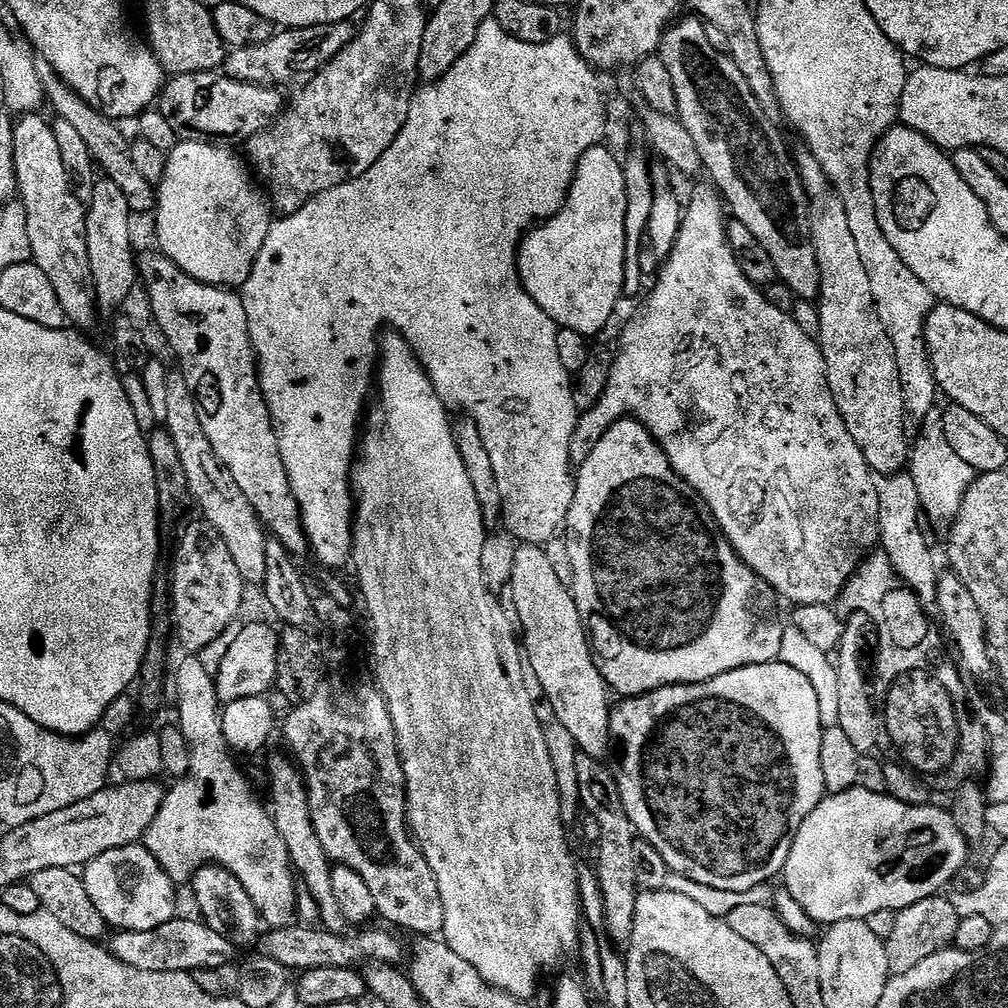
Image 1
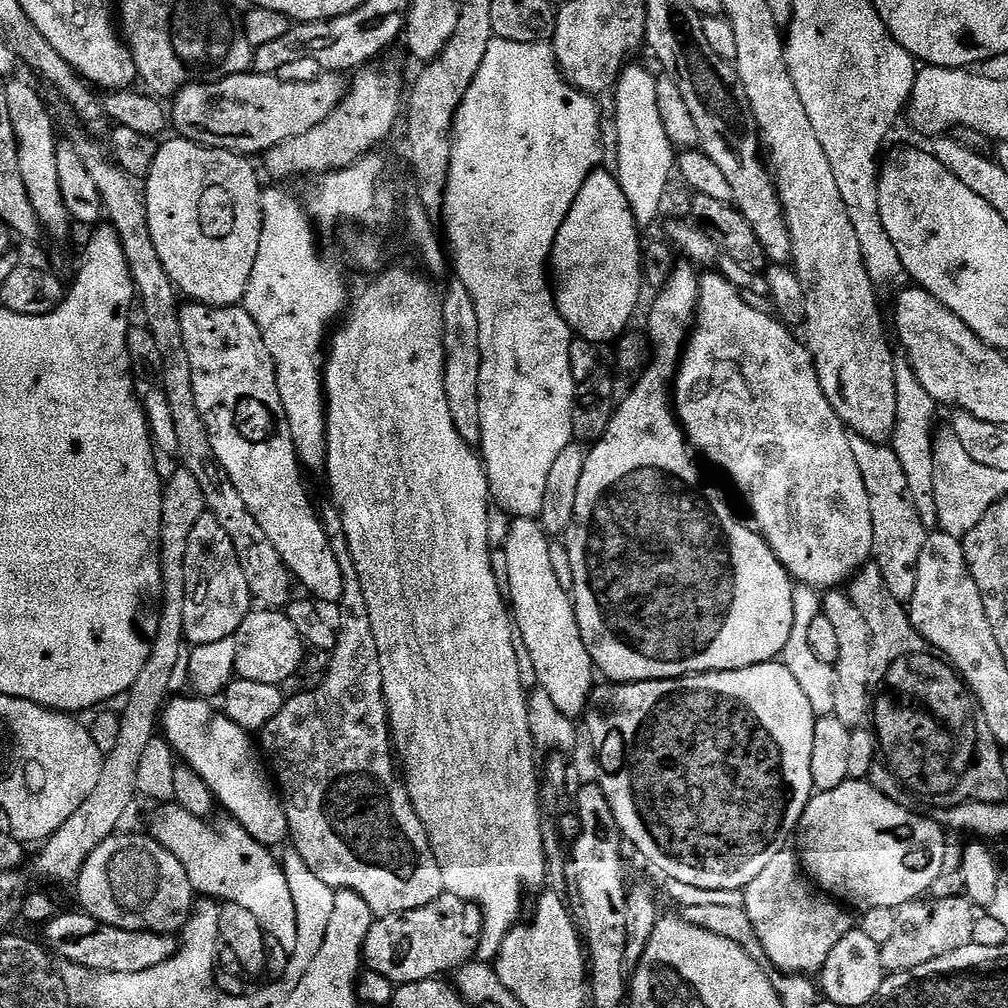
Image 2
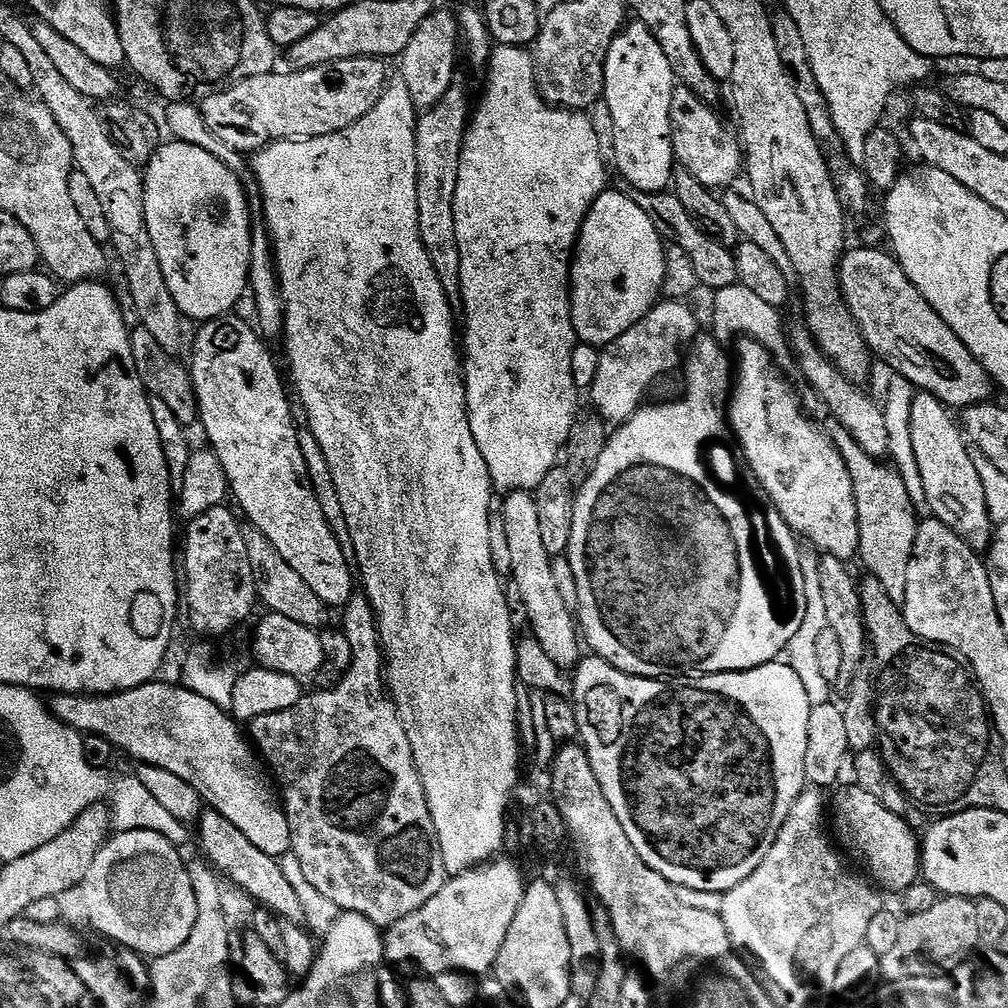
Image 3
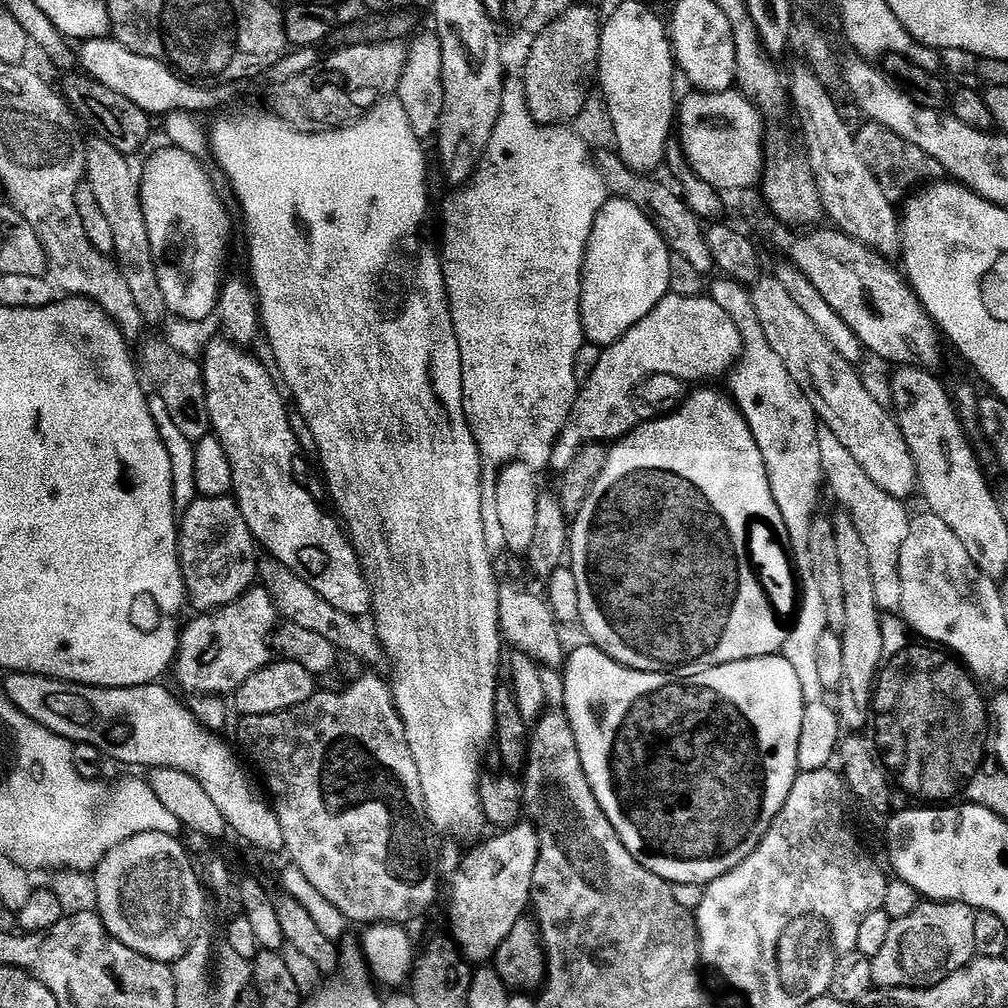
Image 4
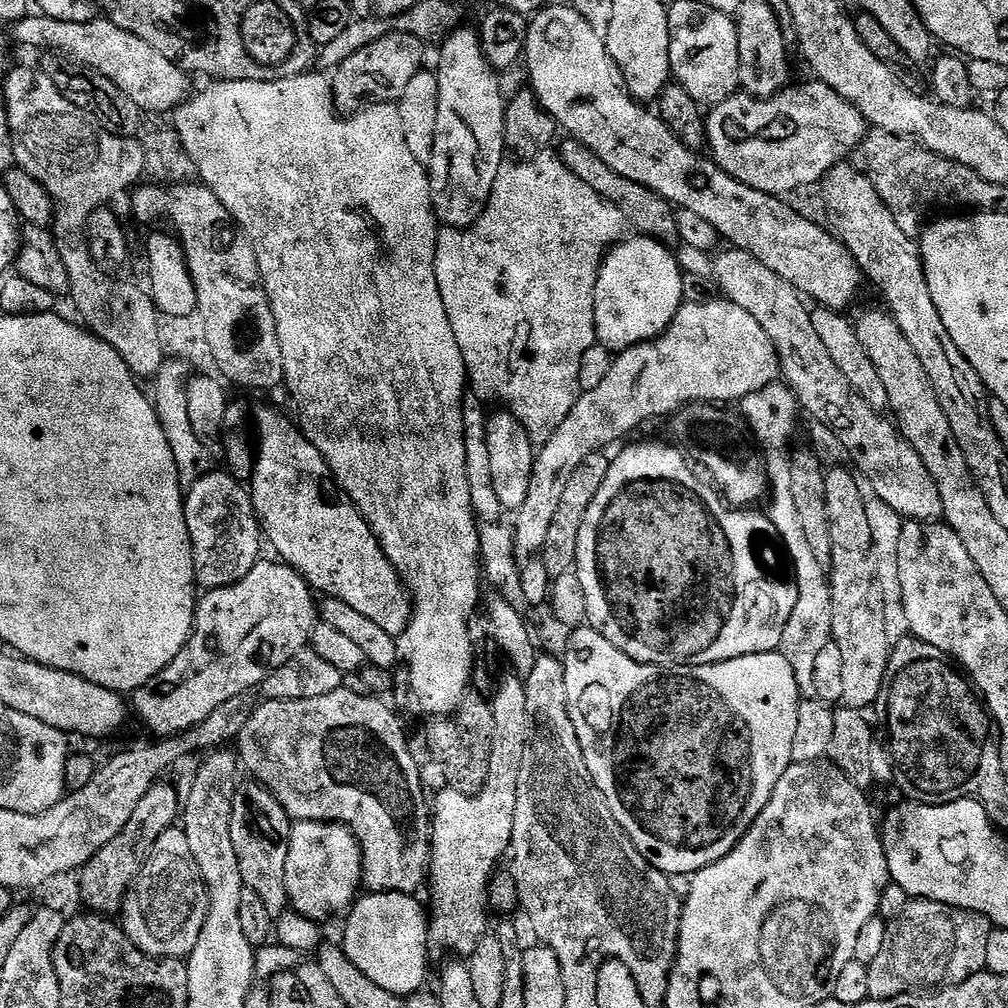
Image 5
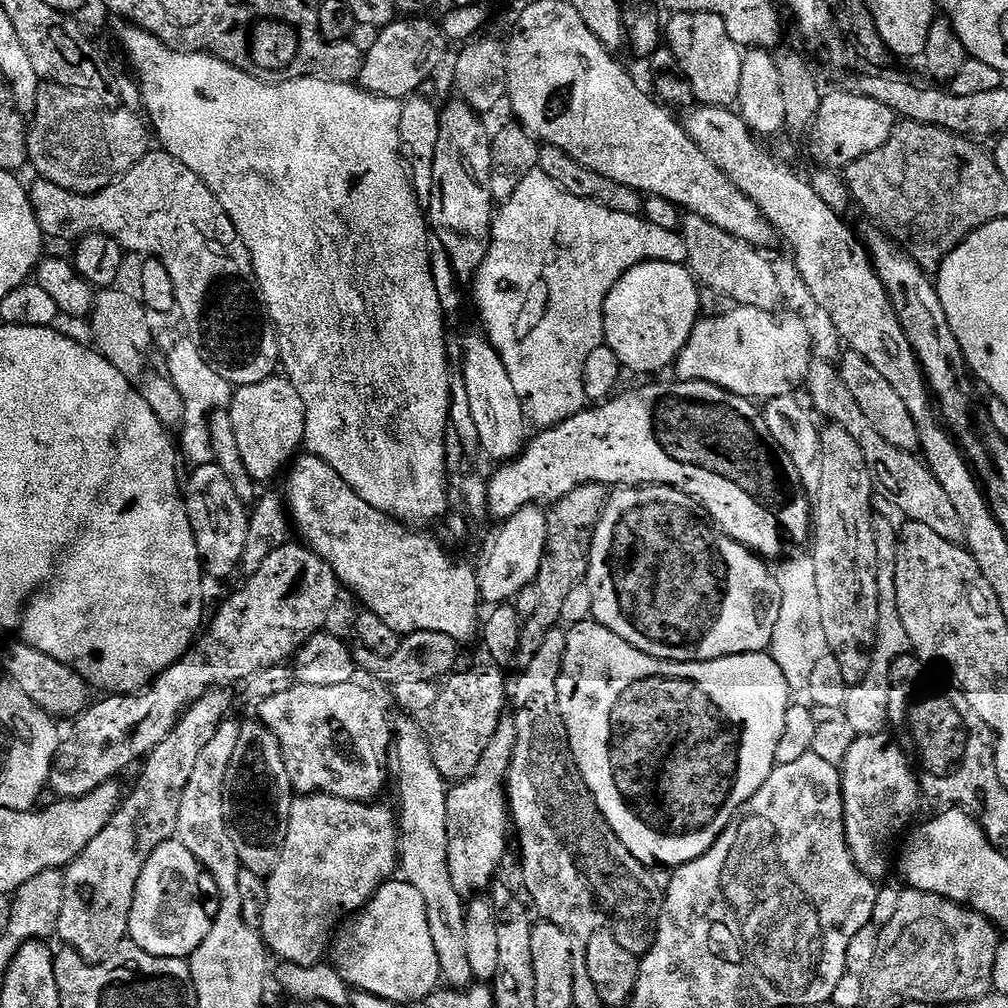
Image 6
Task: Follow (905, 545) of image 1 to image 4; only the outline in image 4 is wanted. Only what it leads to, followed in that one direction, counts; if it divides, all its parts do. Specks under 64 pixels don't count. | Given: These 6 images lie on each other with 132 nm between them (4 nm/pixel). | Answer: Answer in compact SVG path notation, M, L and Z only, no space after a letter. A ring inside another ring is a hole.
M821 426L818 430L818 450L822 454L822 470L827 491L832 491L840 499L840 506L851 513L854 524L858 526L858 534L862 534L862 542L870 553L870 574L874 574L874 598L878 602L881 613L896 614L900 612L902 602L902 578L900 577L900 559L902 558L902 542L906 542L906 534L910 534L912 516L908 512L908 504L894 498L882 490L870 479L870 474L858 466L854 454L838 442L834 430Z

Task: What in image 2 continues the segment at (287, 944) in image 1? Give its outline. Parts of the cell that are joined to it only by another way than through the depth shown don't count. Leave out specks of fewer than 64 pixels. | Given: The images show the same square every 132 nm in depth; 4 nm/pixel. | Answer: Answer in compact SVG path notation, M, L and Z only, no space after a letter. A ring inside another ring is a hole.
M444 893L418 910L375 919L370 934L366 934L362 960L367 971L381 974L394 986L435 979L444 972L454 972L476 956L483 925L479 907Z

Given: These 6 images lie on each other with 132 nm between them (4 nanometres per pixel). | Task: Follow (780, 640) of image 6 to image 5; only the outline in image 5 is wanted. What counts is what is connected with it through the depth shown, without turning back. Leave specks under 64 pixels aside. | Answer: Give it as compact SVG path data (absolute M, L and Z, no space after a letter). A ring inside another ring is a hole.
M773 382L742 397L738 402L738 411L747 422L748 431L754 437L759 451L766 457L770 501L772 500L770 515L780 539L784 542L784 552L796 581L796 605L790 614L790 620L786 622L779 651L784 653L786 662L790 662L794 670L801 697L812 698L816 694L814 661L822 646L832 640L832 587L828 584L829 573L814 558L810 545L806 542L806 534L802 534L802 526L798 523L798 509L794 507L794 498L790 492L792 462L788 443L796 432L796 419L802 416L802 409L787 383Z

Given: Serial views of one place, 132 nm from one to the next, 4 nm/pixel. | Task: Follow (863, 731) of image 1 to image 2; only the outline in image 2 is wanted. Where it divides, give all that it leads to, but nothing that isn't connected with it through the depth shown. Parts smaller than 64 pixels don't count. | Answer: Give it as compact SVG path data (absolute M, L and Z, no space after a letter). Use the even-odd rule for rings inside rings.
M828 590L822 596L822 615L834 625L834 631L838 637L839 653L838 660L834 665L836 670L836 689L834 690L834 710L832 715L838 718L838 722L842 722L847 728L859 728L865 723L864 719L869 719L870 705L873 703L872 683L872 658L874 655L874 639L873 625L869 623L858 610L858 606L854 606L854 602L848 597L847 591L844 590Z

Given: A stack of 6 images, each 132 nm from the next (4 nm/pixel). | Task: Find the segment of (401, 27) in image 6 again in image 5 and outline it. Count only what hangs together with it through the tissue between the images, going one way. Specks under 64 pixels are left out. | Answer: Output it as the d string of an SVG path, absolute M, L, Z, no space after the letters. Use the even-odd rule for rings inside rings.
M392 33L371 42L365 49L342 62L331 77L332 103L340 114L355 114L369 104L390 104L399 101L410 78L422 71L425 45L406 33Z

